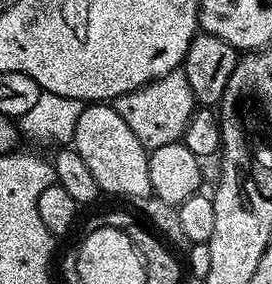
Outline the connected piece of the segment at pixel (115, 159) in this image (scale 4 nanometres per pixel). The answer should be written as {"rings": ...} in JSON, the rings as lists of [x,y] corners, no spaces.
{"rings":[[[88,103],[78,118],[71,144],[82,155],[86,167],[98,179],[98,187],[105,194],[113,193],[116,197],[140,197],[147,199],[152,196],[150,187],[150,167],[148,166],[149,150],[130,131],[126,119],[118,115],[118,111],[108,103]]]}

